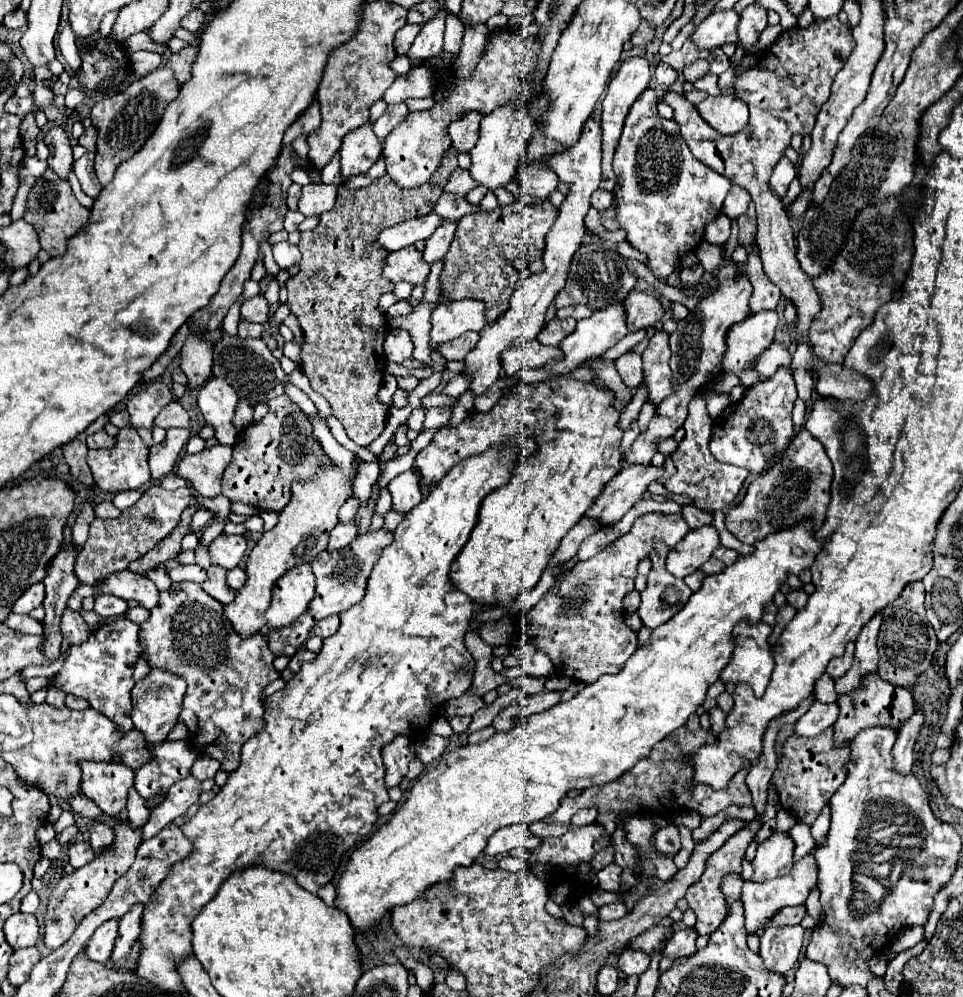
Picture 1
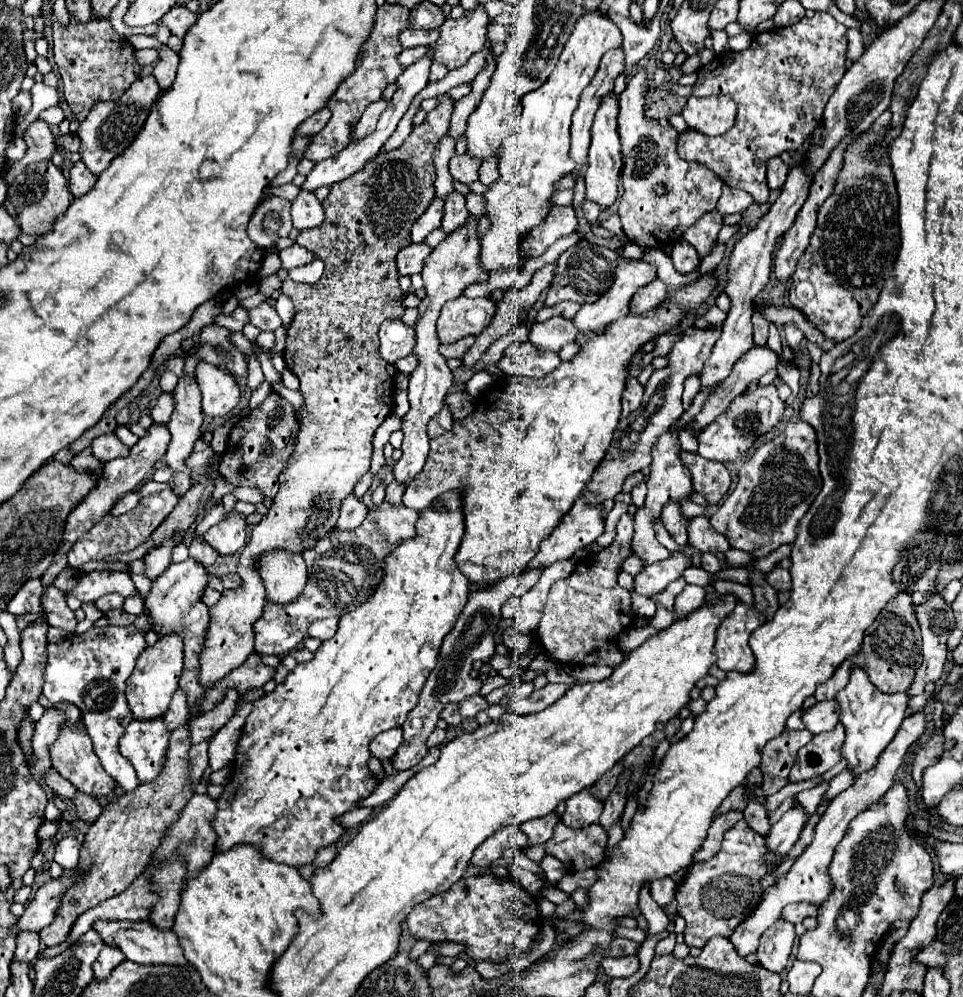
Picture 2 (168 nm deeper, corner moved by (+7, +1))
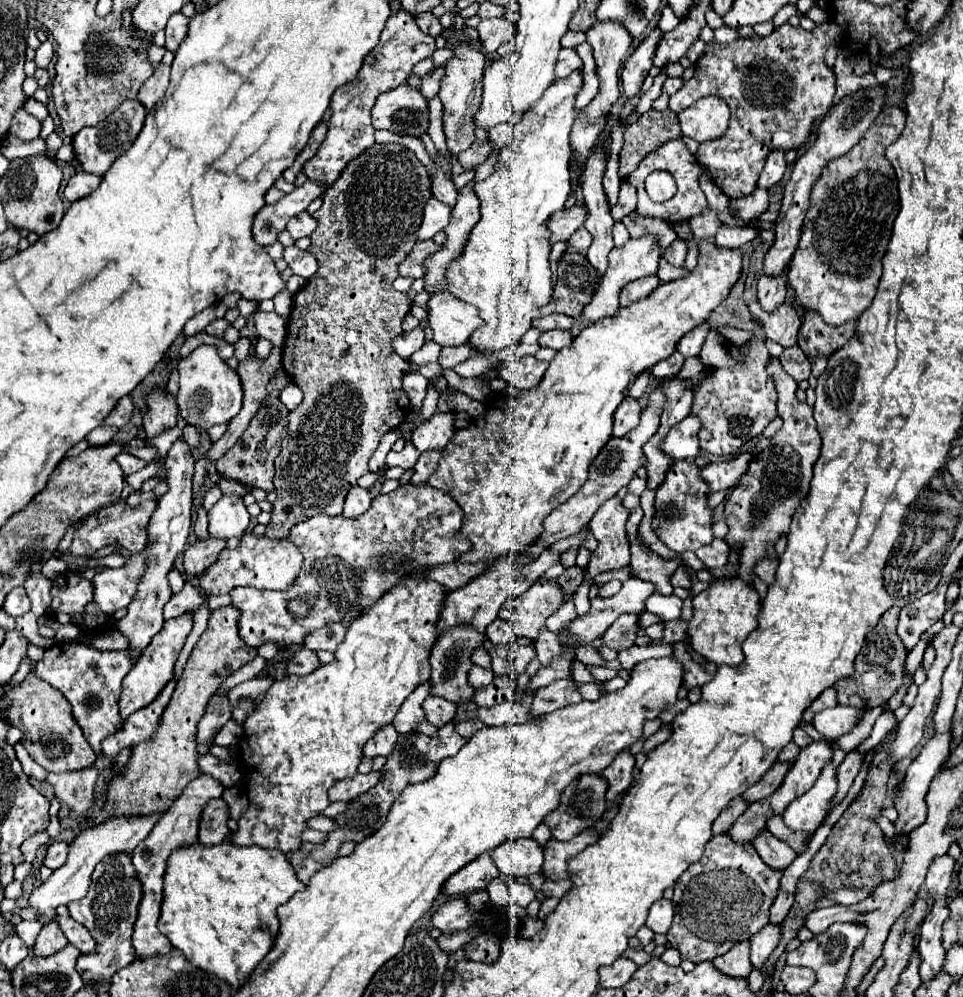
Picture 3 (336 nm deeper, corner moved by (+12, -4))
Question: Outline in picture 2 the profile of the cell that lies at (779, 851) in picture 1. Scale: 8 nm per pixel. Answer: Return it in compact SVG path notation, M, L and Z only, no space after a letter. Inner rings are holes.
M797 804L791 810L787 810L777 824L773 824L773 828L767 836L767 846L771 850L771 854L769 854L771 860L787 854L791 850L791 846L799 840L799 834L803 830L805 822L807 822L805 808L801 804Z

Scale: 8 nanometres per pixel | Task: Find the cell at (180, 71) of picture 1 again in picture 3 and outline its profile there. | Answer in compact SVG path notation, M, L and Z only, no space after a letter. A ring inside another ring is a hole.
M160 63L158 69L152 73L152 77L140 87L138 91L138 101L150 111L166 93L168 89L168 79L170 79L170 65Z

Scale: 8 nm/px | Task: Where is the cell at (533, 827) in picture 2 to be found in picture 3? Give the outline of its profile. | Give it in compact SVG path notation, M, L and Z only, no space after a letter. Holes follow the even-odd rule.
M512 839L510 843L502 843L502 847L496 847L490 851L490 857L494 859L500 873L510 877L522 877L540 873L542 869L542 847L536 843L536 839Z

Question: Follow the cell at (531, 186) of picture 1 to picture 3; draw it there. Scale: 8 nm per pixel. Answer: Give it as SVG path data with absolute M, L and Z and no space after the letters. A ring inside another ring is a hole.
M582 67L572 71L568 77L556 79L548 89L556 91L556 105L550 107L544 115L526 115L520 123L514 125L512 141L500 151L496 171L474 185L474 193L480 199L480 221L474 225L464 253L458 261L454 261L446 273L448 291L462 301L472 303L480 309L480 317L484 325L472 333L470 343L476 345L482 353L490 351L506 351L508 359L512 351L520 343L522 335L532 327L532 323L540 317L540 309L550 301L552 281L550 281L550 243L544 221L554 213L564 209L564 203L570 195L570 131L576 119L576 95L584 85Z

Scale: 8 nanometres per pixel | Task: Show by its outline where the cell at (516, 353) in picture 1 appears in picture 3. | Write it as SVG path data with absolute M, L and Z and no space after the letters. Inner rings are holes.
M526 355L518 361L508 361L500 369L500 377L520 389L532 389L540 383L544 371L548 369L546 361L538 361L534 355Z

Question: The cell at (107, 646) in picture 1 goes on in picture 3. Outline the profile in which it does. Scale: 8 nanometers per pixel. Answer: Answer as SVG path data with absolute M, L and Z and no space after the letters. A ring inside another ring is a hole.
M72 641L72 643L54 643L44 651L44 657L36 663L34 673L38 679L50 683L58 689L72 705L72 715L76 723L82 727L86 741L90 743L96 757L102 757L100 743L114 735L120 725L118 697L122 689L124 675L132 669L130 649L124 651L102 651L92 645Z

